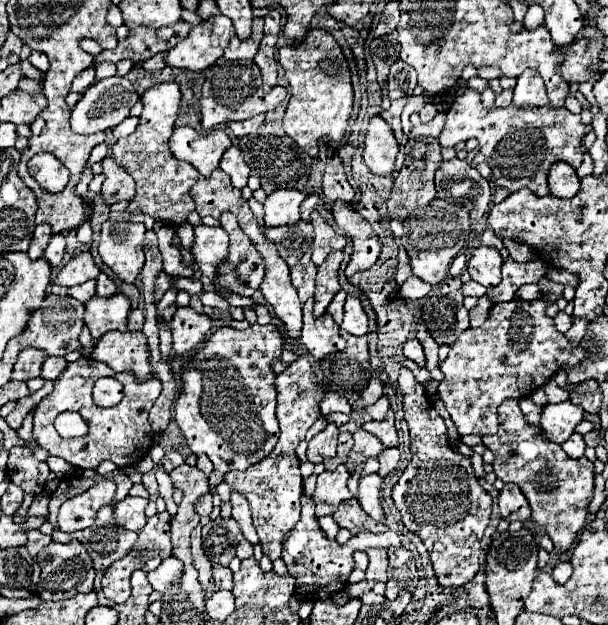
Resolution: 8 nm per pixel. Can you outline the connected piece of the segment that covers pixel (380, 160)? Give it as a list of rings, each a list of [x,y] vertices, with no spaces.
[[[372,117],[366,141],[364,141],[364,161],[374,175],[392,175],[398,155],[398,141],[390,125],[380,117]]]

